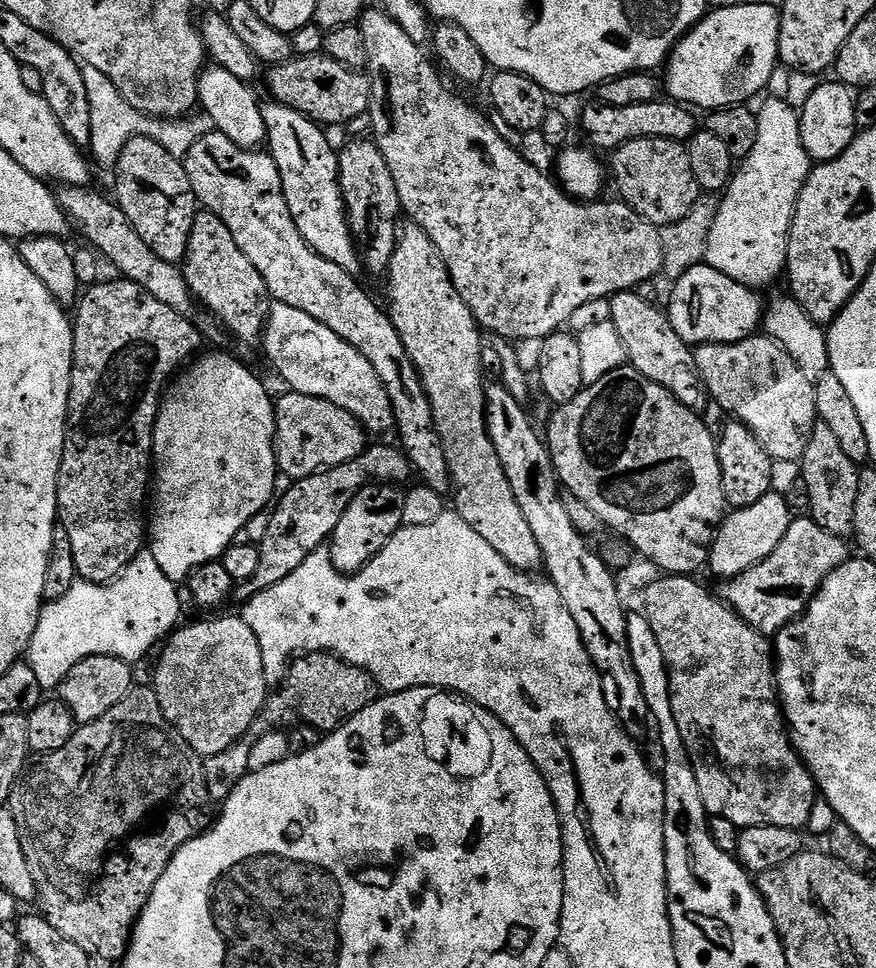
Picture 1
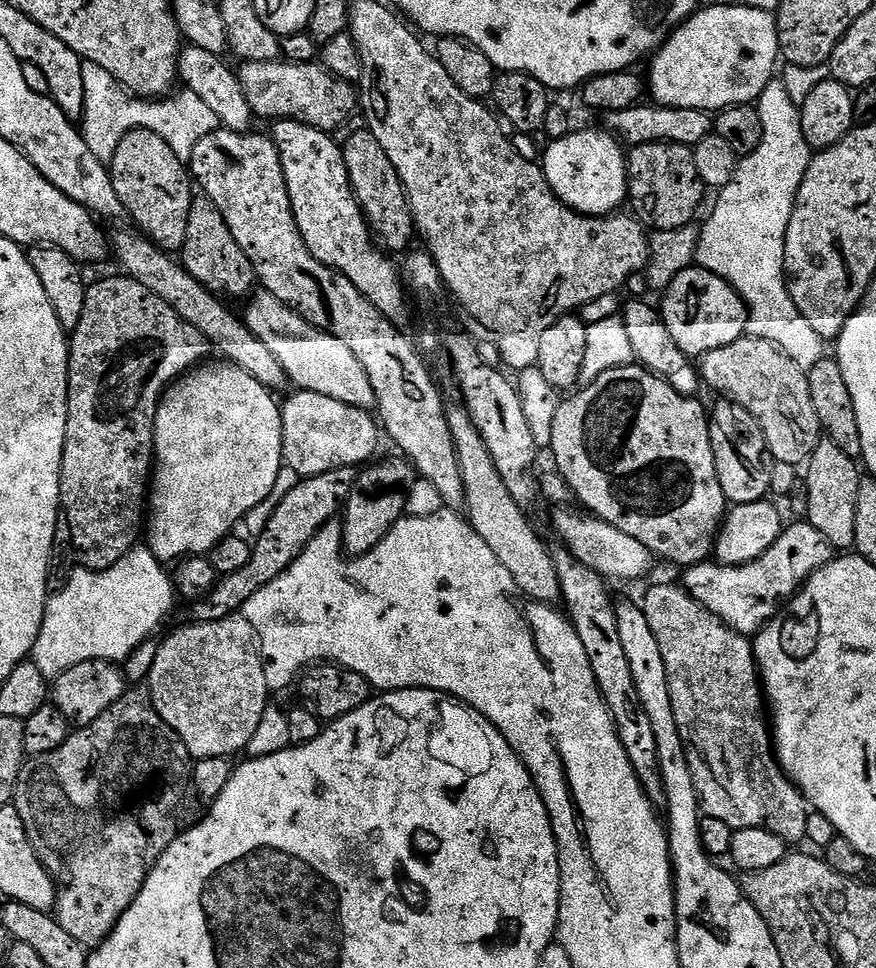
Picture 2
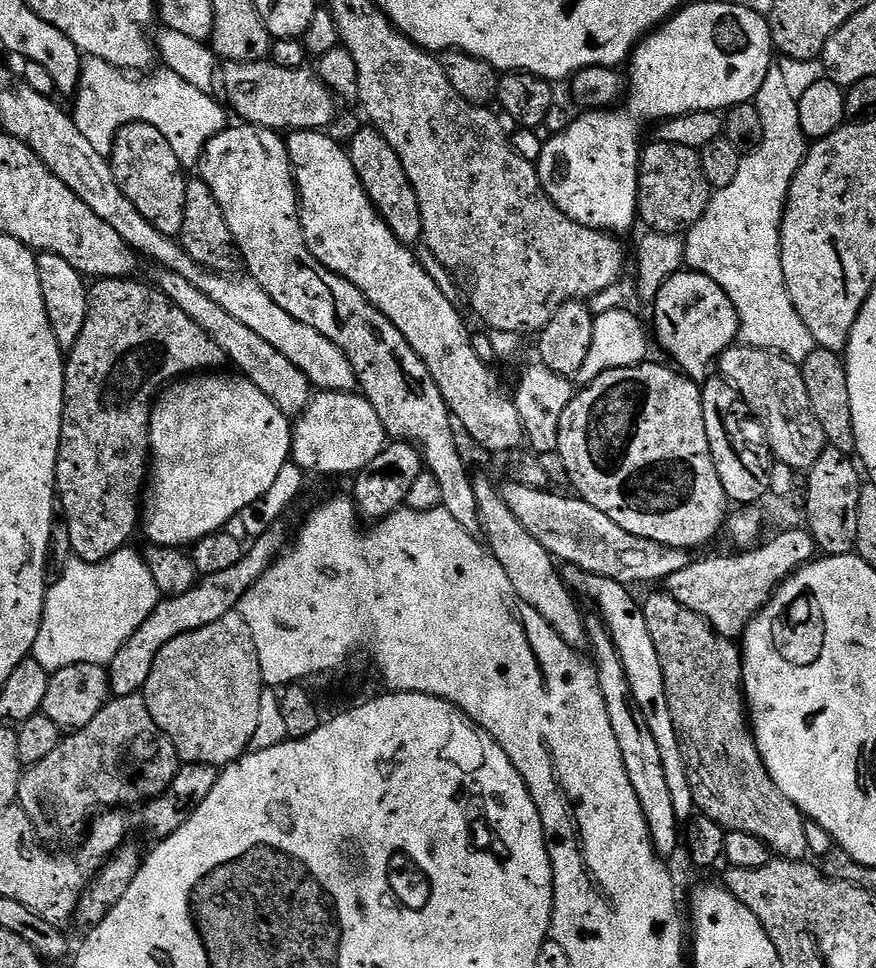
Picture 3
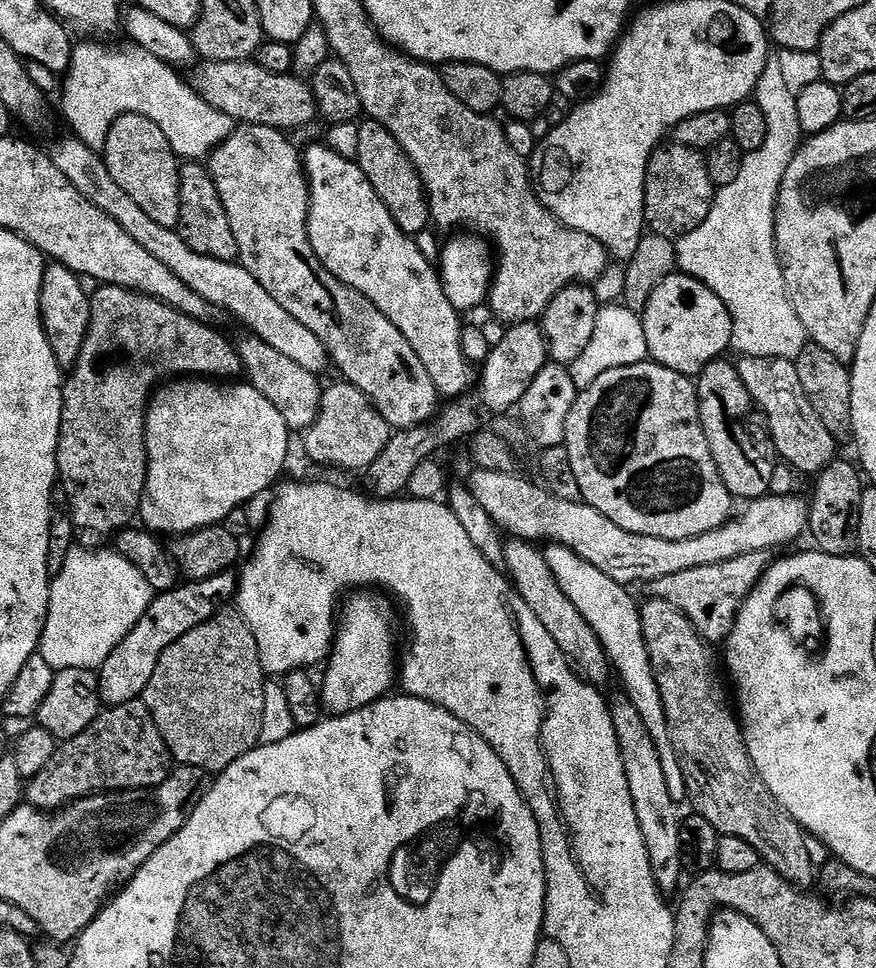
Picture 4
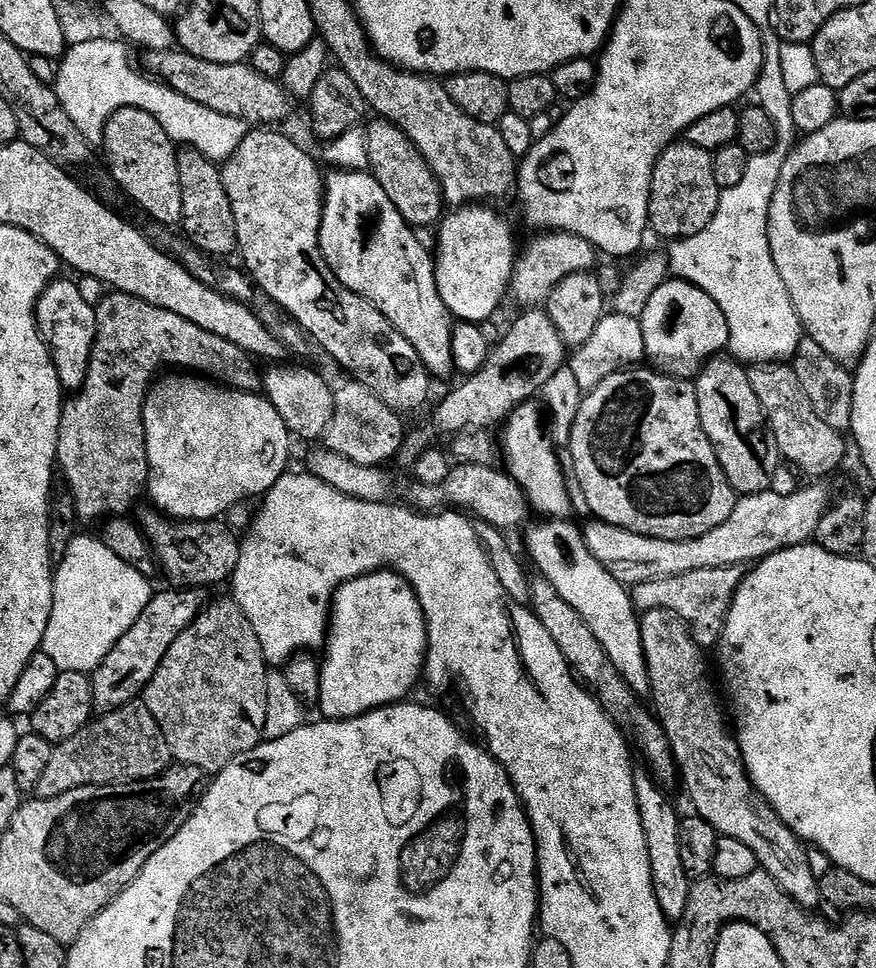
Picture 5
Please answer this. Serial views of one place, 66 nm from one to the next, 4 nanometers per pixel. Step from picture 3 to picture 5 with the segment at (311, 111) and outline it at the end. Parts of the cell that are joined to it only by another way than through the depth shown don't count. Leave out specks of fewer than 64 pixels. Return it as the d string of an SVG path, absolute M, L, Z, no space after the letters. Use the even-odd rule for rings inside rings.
M183 50L171 52L147 52L143 53L142 64L145 69L161 84L170 86L182 98L190 98L190 102L198 102L198 106L206 106L206 110L215 110L218 114L226 114L230 118L245 120L249 126L276 126L279 120L288 116L288 111L294 107L287 90L284 89L280 80L271 80L258 70L252 68L251 63L242 64L219 64L218 62L206 62L202 58L194 58L194 54Z

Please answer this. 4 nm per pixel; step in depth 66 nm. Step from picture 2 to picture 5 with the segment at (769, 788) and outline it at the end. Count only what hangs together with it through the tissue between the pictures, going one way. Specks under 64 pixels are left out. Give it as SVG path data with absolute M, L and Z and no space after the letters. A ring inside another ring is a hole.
M650 610L640 616L640 629L642 630L642 650L646 650L646 666L650 670L650 704L654 715L664 728L666 738L672 747L676 759L679 779L684 779L684 788L692 799L695 815L701 816L721 836L738 838L738 842L750 846L754 858L758 858L760 868L782 886L798 906L809 910L821 907L820 903L820 877L814 874L810 866L808 848L800 840L786 822L782 822L779 814L772 809L768 800L752 784L748 771L744 769L744 762L740 759L740 747L736 745L736 737L726 723L726 716L720 713L716 705L716 692L708 681L708 664L704 661L705 649L696 645L687 624L679 616L662 610Z

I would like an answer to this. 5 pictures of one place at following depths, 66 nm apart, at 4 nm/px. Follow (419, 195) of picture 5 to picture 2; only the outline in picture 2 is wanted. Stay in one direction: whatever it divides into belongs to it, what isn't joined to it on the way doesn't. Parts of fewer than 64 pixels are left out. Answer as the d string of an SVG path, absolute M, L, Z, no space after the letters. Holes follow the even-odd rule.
M367 130L350 133L348 141L343 141L342 147L350 186L379 247L392 254L407 253L413 247L412 236L414 240L417 230L406 198L406 190L398 178L398 170L394 170L394 162L386 158L386 150L378 146L378 138L374 138L374 134Z

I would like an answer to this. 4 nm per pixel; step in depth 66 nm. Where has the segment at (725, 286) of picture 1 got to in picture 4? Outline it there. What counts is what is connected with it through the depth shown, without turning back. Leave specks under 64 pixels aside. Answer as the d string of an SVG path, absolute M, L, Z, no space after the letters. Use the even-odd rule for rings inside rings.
M673 274L666 277L650 294L650 302L646 302L642 313L644 329L646 330L646 346L649 357L655 363L666 366L683 376L699 377L700 372L710 366L710 362L721 359L724 351L732 348L732 315L726 310L722 298L704 284L703 279L692 276Z

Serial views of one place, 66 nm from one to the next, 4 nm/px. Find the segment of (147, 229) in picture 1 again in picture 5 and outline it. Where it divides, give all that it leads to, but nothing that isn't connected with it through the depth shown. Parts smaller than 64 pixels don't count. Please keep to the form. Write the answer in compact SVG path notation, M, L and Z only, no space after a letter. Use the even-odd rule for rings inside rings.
M123 108L106 122L103 151L108 151L108 172L116 184L149 216L160 224L182 221L182 186L178 178L177 145L146 110Z

